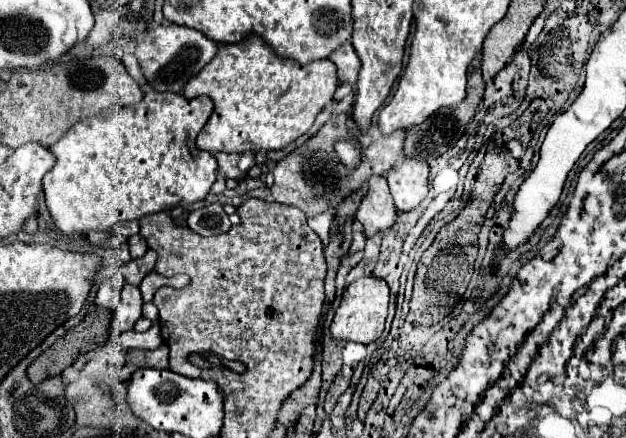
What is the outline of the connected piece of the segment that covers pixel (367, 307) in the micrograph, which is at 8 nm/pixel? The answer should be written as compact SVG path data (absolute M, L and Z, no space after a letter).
M361 276L355 282L351 282L341 296L341 302L335 310L333 322L331 322L331 336L335 340L353 340L361 344L375 342L383 328L387 318L387 302L389 302L389 286L383 278L377 276Z

